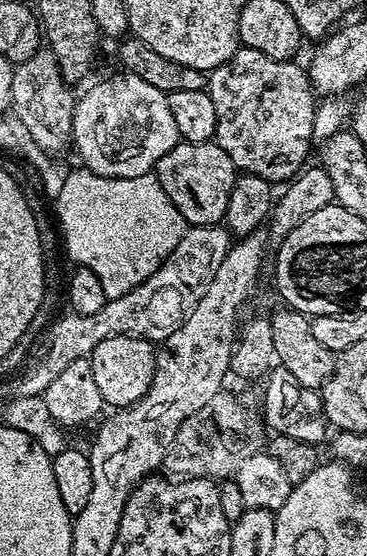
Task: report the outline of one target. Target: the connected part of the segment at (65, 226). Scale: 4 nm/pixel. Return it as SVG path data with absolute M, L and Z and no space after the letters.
M77 166L66 174L63 190L55 200L57 220L61 223L61 236L65 239L65 248L74 261L74 265L89 268L103 282L103 294L106 300L114 300L139 286L162 262L179 246L186 230L185 219L175 210L171 198L163 194L156 175L139 178L107 178L97 176L90 168Z

